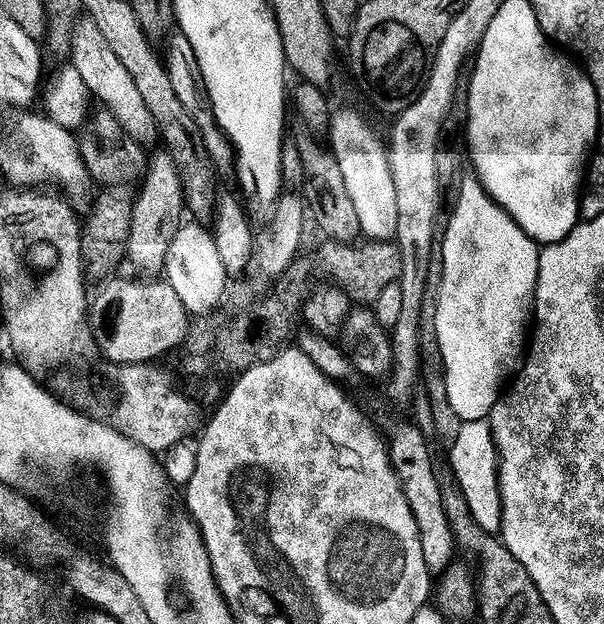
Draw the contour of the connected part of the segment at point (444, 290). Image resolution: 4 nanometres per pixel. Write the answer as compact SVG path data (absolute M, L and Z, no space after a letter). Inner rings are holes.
M461 180L455 196L456 205L444 232L444 241L438 244L442 274L434 327L440 360L444 363L444 396L457 421L463 422L482 420L491 413L506 381L519 369L526 355L526 333L534 312L540 248L516 225L501 204L493 202L479 180Z

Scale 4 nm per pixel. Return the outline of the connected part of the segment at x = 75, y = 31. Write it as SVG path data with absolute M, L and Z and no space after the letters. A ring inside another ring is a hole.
M82 16L71 30L71 50L68 55L71 66L80 73L86 84L89 95L98 98L118 122L119 126L130 136L131 141L147 144L157 137L157 128L153 116L144 105L142 95L135 87L134 79L120 63L118 56L112 51L102 31L96 26L92 18Z

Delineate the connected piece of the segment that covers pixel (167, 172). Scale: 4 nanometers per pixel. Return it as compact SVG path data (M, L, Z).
M168 150L151 153L142 177L144 185L135 193L132 201L132 225L126 241L126 249L136 259L144 272L159 273L164 267L164 256L172 236L181 223L180 211L185 211L183 183L180 181L179 166Z

